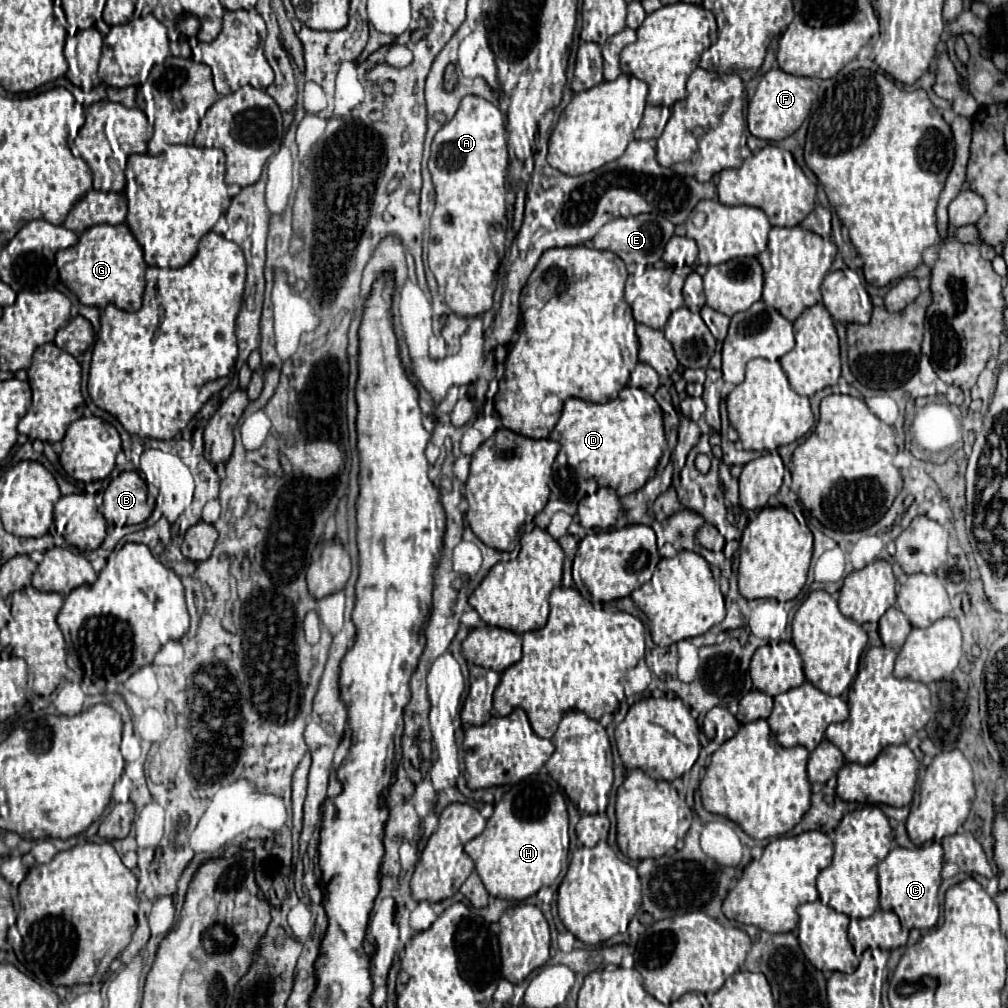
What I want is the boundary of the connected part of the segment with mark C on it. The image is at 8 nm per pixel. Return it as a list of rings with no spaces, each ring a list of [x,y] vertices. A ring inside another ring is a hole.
[[[938,842],[926,843],[916,846],[915,849],[895,847],[889,855],[877,866],[879,883],[879,906],[883,911],[897,913],[899,921],[907,929],[931,929],[935,927],[940,916],[940,902],[938,898],[939,885],[941,885],[941,865],[943,865],[943,847]]]

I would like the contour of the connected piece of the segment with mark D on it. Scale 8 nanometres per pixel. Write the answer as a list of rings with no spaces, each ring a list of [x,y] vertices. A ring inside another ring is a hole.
[[[628,385],[609,403],[567,399],[561,419],[549,437],[561,445],[552,471],[553,483],[559,489],[557,497],[563,501],[579,501],[583,497],[583,479],[593,478],[601,487],[615,489],[619,497],[641,489],[667,447],[661,407],[649,393],[645,401],[637,401],[635,387]]]

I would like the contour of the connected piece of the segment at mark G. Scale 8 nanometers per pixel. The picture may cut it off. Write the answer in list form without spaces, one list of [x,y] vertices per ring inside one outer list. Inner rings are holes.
[[[95,225],[87,229],[77,245],[61,249],[57,253],[59,277],[67,289],[71,289],[83,305],[105,309],[109,303],[125,311],[137,311],[145,291],[145,269],[143,249],[133,237],[131,229],[121,225]]]

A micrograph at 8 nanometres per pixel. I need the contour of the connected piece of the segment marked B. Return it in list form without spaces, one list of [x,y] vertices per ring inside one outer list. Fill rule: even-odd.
[[[125,471],[109,483],[101,513],[117,527],[143,523],[151,515],[151,507],[147,505],[147,485],[139,473]]]

